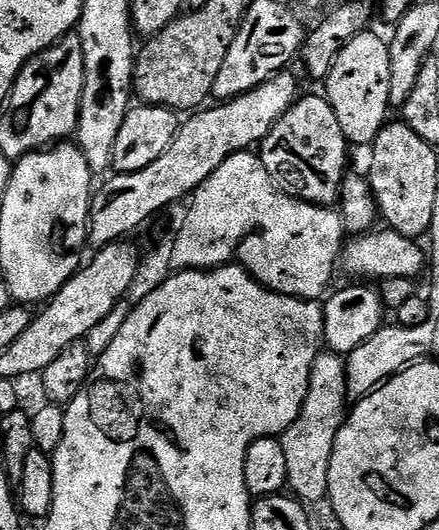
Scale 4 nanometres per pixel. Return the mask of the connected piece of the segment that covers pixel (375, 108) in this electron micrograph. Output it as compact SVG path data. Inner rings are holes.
M368 30L357 34L337 54L337 62L333 62L333 70L329 70L325 81L325 95L333 106L333 114L337 114L337 122L341 125L341 134L345 134L348 145L374 144L377 134L381 134L384 124L388 123L387 112L392 111L389 98L389 50L388 41L383 40Z

